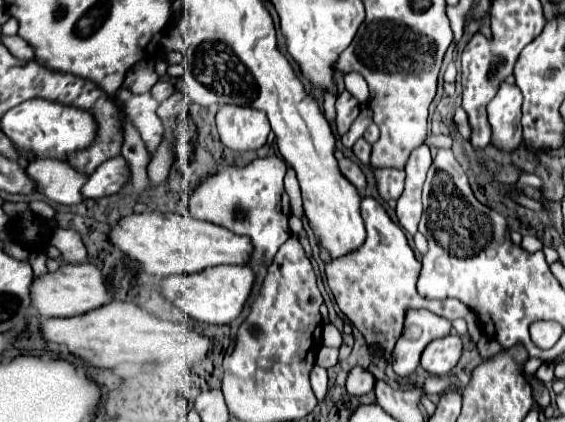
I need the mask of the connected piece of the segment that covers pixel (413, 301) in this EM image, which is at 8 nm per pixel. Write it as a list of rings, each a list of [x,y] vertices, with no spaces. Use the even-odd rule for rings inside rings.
[[[363,198],[361,200],[361,216],[367,228],[367,240],[363,246],[357,250],[333,260],[327,266],[327,284],[341,308],[341,312],[351,320],[351,324],[363,334],[365,342],[379,344],[381,348],[391,354],[397,338],[401,336],[403,330],[403,318],[407,308],[427,308],[435,314],[441,314],[445,318],[463,318],[467,320],[471,328],[471,338],[479,340],[481,328],[471,314],[471,310],[457,302],[457,300],[447,300],[447,302],[435,302],[421,298],[415,290],[415,282],[421,270],[421,264],[417,262],[413,250],[407,244],[407,238],[403,230],[387,216],[385,208],[373,200],[373,198]]]

